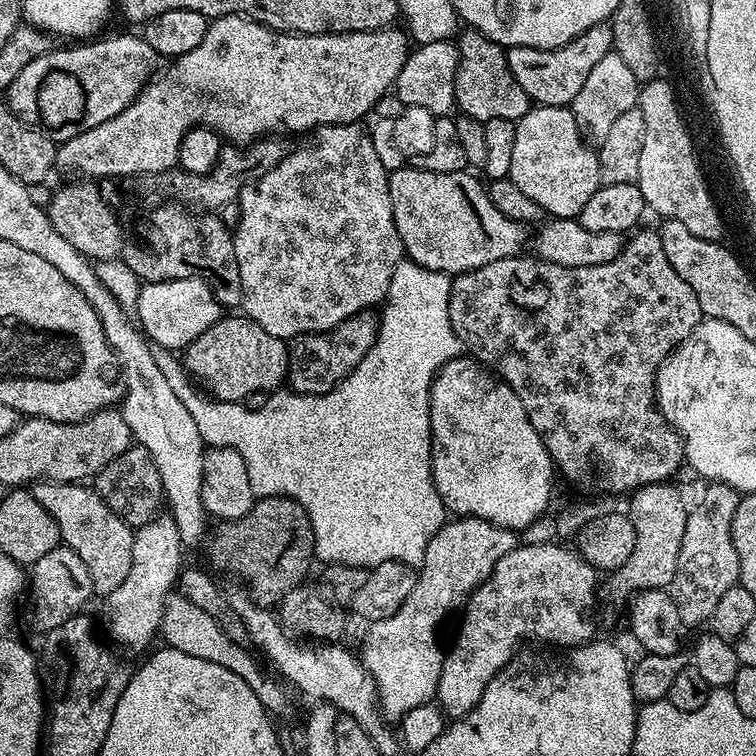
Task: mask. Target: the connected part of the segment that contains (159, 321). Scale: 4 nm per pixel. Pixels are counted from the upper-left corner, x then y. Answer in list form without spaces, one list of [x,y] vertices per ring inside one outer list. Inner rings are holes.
[[[191,276],[185,280],[163,280],[162,282],[145,283],[138,294],[134,316],[144,336],[152,341],[155,347],[183,350],[206,330],[210,330],[210,326],[214,326],[221,320],[222,306],[214,298],[212,289],[209,288],[206,281],[197,280],[196,277]]]

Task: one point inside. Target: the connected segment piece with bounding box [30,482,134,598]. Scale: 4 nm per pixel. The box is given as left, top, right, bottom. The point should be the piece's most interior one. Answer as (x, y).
(104, 541)

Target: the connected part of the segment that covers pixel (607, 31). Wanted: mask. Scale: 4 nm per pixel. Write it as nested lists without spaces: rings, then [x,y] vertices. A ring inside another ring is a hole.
[[[607,23],[595,24],[580,36],[557,48],[510,48],[507,49],[508,65],[522,90],[537,105],[546,108],[563,108],[571,105],[576,95],[586,86],[590,70],[613,51],[612,30]]]

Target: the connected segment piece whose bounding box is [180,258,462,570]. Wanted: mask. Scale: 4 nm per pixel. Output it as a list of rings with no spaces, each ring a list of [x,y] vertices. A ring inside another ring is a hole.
[[[402,258],[394,266],[394,274],[390,278],[390,286],[386,303],[383,305],[384,316],[379,317],[376,330],[376,345],[368,351],[366,358],[358,362],[353,370],[341,384],[335,384],[328,392],[306,394],[291,390],[276,390],[267,397],[265,404],[257,408],[244,408],[243,403],[227,404],[225,400],[200,396],[199,389],[192,384],[180,392],[182,406],[186,406],[190,418],[194,418],[194,426],[198,426],[198,434],[203,438],[205,445],[211,448],[232,448],[242,456],[242,461],[249,471],[250,486],[253,487],[257,497],[285,496],[302,506],[310,518],[310,526],[314,530],[315,559],[325,560],[325,565],[349,564],[355,568],[369,570],[382,562],[397,560],[409,566],[419,566],[424,562],[426,546],[430,538],[446,523],[446,509],[438,490],[432,481],[432,431],[430,430],[430,390],[432,379],[435,378],[442,365],[461,355],[460,339],[454,334],[454,326],[450,326],[450,310],[448,299],[452,289],[453,277],[446,272],[430,270],[426,266],[416,264],[415,261]]]

